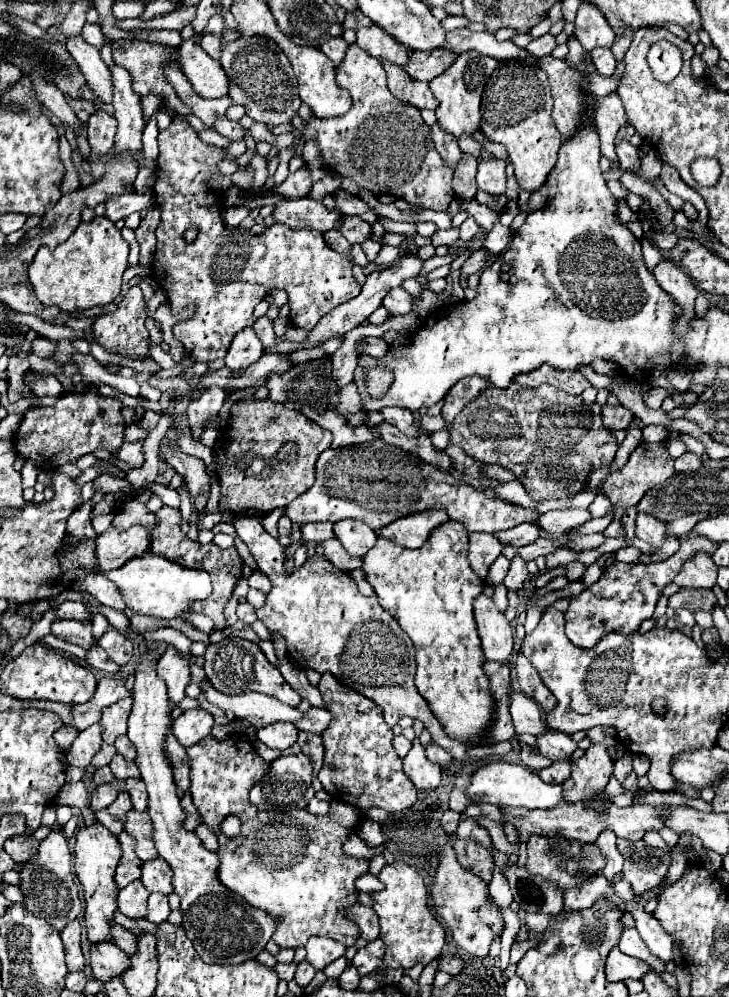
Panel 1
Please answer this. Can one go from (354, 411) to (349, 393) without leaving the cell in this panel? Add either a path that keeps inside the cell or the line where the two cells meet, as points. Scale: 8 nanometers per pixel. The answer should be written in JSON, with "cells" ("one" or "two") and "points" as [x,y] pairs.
{"cells":"one","points":[[350,402]]}

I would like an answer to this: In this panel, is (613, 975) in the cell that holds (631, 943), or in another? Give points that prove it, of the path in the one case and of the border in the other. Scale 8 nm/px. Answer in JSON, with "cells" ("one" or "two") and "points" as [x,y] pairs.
{"cells":"two","points":[[618,946],[621,952],[627,953],[629,956],[644,960],[651,968]]}

